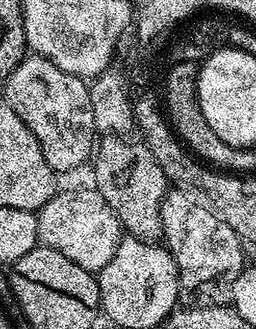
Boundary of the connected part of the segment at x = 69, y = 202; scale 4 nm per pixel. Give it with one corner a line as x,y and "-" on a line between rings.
95,188
59,190
37,212
40,243
58,250
76,265
98,273
114,255
122,238
122,228
117,215

